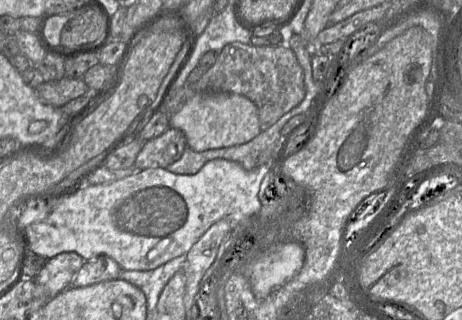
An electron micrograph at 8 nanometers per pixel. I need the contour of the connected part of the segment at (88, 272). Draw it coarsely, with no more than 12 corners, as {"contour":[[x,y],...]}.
{"contour":[[109,256],[88,260],[72,286],[119,278],[122,268]]}

